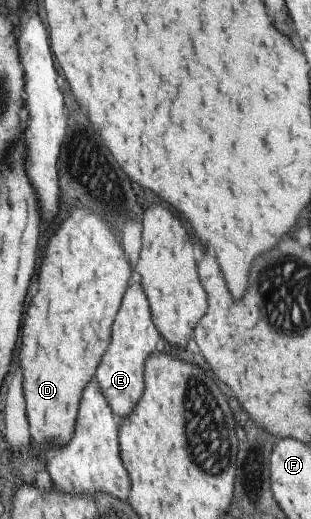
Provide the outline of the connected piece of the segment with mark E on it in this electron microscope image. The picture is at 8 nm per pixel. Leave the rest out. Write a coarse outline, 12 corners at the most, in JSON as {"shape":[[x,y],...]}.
{"shape":[[137,283],[111,323],[95,384],[115,426],[143,392],[159,333]]}

